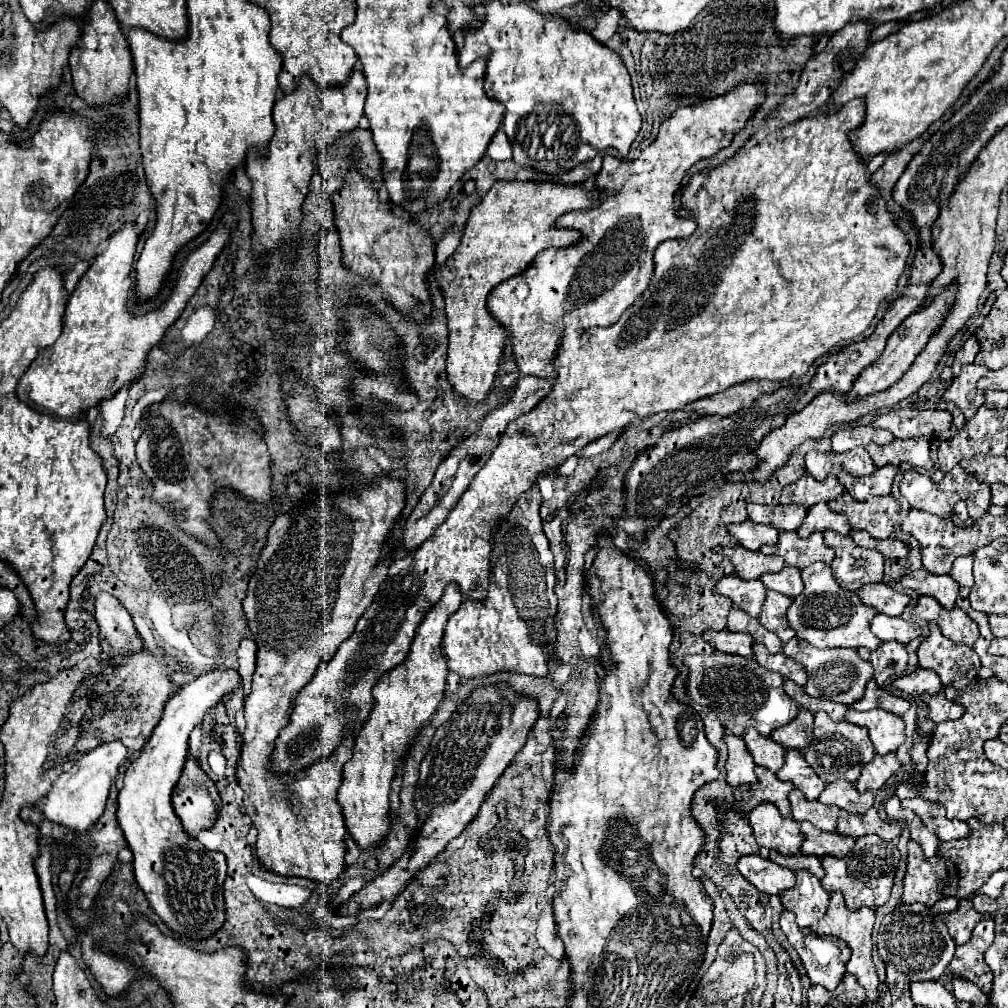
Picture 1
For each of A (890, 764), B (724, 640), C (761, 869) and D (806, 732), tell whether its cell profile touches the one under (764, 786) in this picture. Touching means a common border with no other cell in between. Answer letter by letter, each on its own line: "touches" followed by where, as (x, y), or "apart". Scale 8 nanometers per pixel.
A: apart
B: apart
C: apart
D: apart

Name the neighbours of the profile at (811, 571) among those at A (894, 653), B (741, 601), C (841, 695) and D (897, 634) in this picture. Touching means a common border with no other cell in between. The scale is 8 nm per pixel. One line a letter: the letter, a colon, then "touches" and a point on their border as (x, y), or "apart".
A: touches (870, 649)
B: apart
C: touches (825, 647)
D: touches (872, 631)

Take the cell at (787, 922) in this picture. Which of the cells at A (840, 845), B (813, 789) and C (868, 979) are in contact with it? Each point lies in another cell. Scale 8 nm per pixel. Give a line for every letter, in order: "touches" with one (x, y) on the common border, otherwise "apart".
A: apart
B: apart
C: touches (839, 940)

